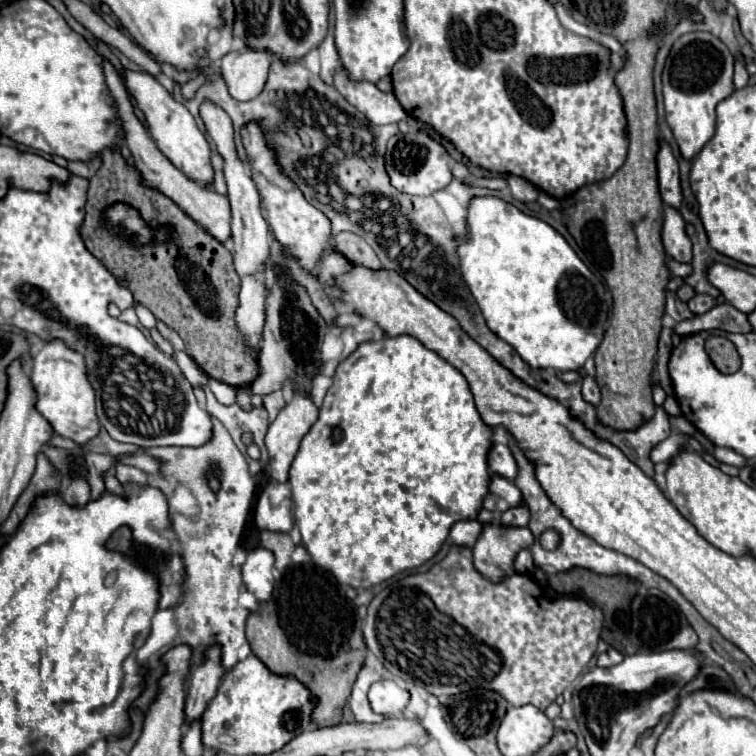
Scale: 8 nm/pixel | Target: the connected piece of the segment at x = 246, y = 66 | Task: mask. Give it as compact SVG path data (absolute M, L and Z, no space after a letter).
M243 47L239 51L231 51L223 57L221 71L227 81L231 97L239 101L249 101L263 91L269 65L273 61L273 53L267 49L251 49Z

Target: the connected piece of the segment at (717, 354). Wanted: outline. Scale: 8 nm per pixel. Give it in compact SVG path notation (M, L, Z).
M709 337L707 343L707 353L711 357L711 361L715 363L715 367L721 371L721 373L733 373L739 369L741 361L739 361L739 353L735 349L735 345L725 339L725 337Z

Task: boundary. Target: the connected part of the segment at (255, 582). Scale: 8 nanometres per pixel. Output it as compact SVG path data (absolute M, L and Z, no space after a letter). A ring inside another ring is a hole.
M255 547L247 551L247 561L241 567L245 587L257 597L257 601L271 599L273 591L273 553L265 547Z

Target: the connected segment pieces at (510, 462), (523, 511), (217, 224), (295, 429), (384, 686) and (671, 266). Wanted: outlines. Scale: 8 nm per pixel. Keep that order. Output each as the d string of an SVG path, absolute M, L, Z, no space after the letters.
M493 443L491 449L489 449L487 463L489 463L489 469L491 469L495 475L501 475L501 477L505 477L505 479L515 479L515 475L517 475L515 459L513 459L513 455L511 455L511 451L509 451L507 445Z
M519 503L519 505L515 505L515 507L501 513L503 523L515 523L515 527L527 525L529 517L531 517L531 513L529 513L529 507L525 503Z
M103 57L103 73L105 73L105 85L115 101L115 111L117 111L117 119L121 121L121 129L123 129L123 137L125 137L125 143L135 159L135 167L141 171L143 175L143 183L145 185L151 185L155 189L159 189L163 195L167 195L169 199L173 199L179 207L183 207L183 211L187 211L187 215L191 215L191 219L195 219L195 223L199 223L203 229L207 229L211 235L215 235L215 239L219 241L225 241L229 235L231 235L231 227L229 227L229 219L231 219L231 209L229 209L229 199L225 195L219 195L199 183L195 183L193 179L185 177L159 149L157 145L153 143L151 135L147 133L145 125L137 119L135 111L133 111L133 105L127 97L127 91L121 83L121 77L119 73L115 71L115 67Z
M295 393L293 399L279 411L277 419L269 425L269 431L265 435L265 445L267 445L267 451L271 457L267 471L273 479L277 479L281 483L285 483L289 479L289 467L299 451L299 443L301 443L303 435L311 429L315 419L317 419L317 405L313 403L313 397L309 393Z
M381 679L367 691L369 705L375 713L383 717L401 715L409 703L409 691L401 687L395 679Z
M667 259L667 269L677 275L677 277L687 277L691 275L691 265L689 263L679 263L675 259Z

